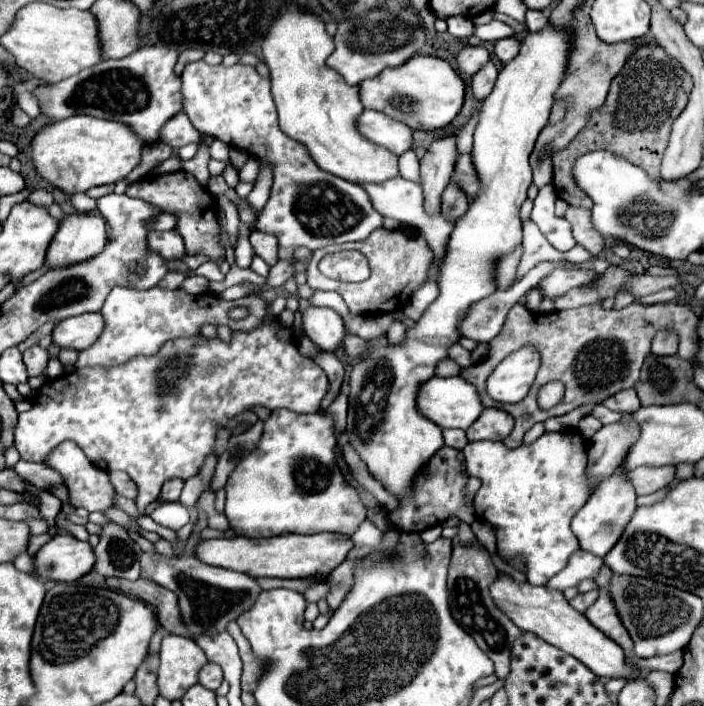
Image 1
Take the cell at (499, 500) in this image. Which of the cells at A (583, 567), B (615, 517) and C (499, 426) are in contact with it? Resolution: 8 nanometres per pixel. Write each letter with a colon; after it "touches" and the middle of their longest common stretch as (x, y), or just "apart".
A: touches (564, 567)
B: touches (574, 515)
C: touches (486, 440)

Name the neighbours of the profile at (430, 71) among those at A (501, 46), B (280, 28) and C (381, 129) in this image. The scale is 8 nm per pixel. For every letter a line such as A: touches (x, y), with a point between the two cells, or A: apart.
A: apart
B: touches (360, 97)
C: touches (390, 117)

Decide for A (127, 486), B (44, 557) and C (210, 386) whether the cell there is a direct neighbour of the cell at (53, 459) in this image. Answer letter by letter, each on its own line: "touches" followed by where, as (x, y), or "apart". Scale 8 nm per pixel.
A: touches (112, 483)
B: apart
C: touches (81, 449)

